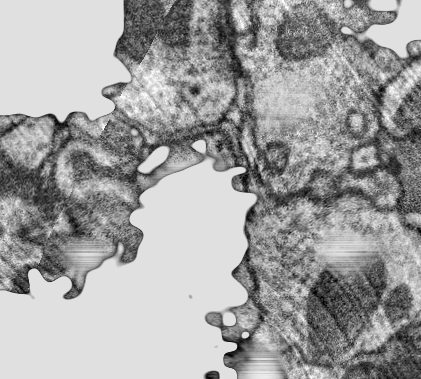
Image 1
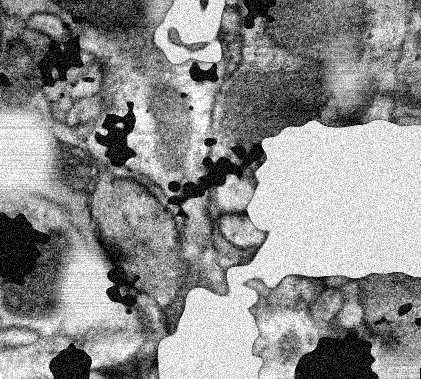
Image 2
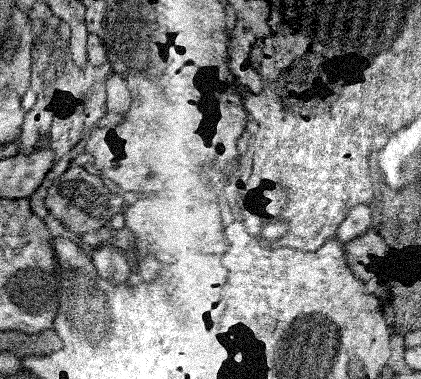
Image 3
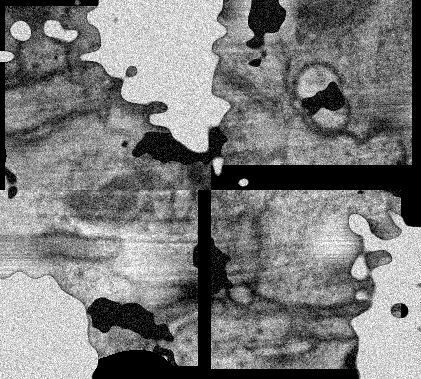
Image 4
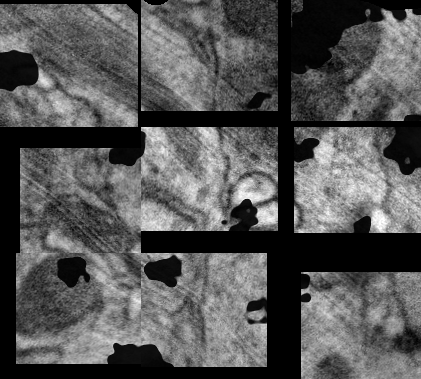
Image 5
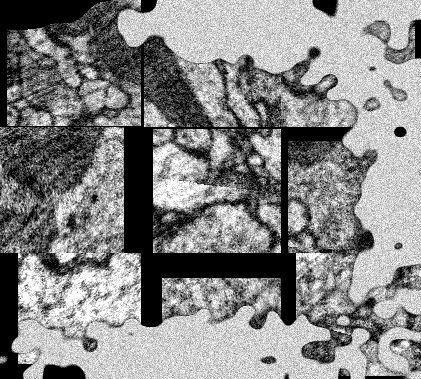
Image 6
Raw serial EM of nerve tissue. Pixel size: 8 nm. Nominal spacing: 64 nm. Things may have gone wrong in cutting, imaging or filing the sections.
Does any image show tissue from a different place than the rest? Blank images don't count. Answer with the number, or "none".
none

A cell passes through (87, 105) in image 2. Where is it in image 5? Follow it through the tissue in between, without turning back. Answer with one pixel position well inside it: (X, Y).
(97, 170)

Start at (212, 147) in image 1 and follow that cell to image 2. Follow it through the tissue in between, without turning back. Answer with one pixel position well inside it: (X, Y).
(135, 234)

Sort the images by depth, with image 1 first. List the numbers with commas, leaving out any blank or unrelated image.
1, 3, 6, 4, 5, 2

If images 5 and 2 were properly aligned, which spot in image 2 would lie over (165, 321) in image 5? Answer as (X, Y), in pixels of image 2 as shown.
(156, 313)

